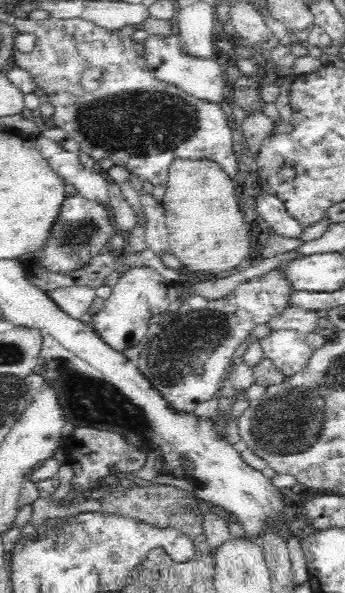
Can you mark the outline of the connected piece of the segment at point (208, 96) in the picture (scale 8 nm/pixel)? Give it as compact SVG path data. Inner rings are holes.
M176 32L164 37L148 35L144 44L147 51L145 54L146 64L152 75L158 80L176 85L178 88L182 88L183 92L210 104L220 106L224 102L222 94L224 92L224 78L222 78L222 70L216 60L200 60L182 52Z

